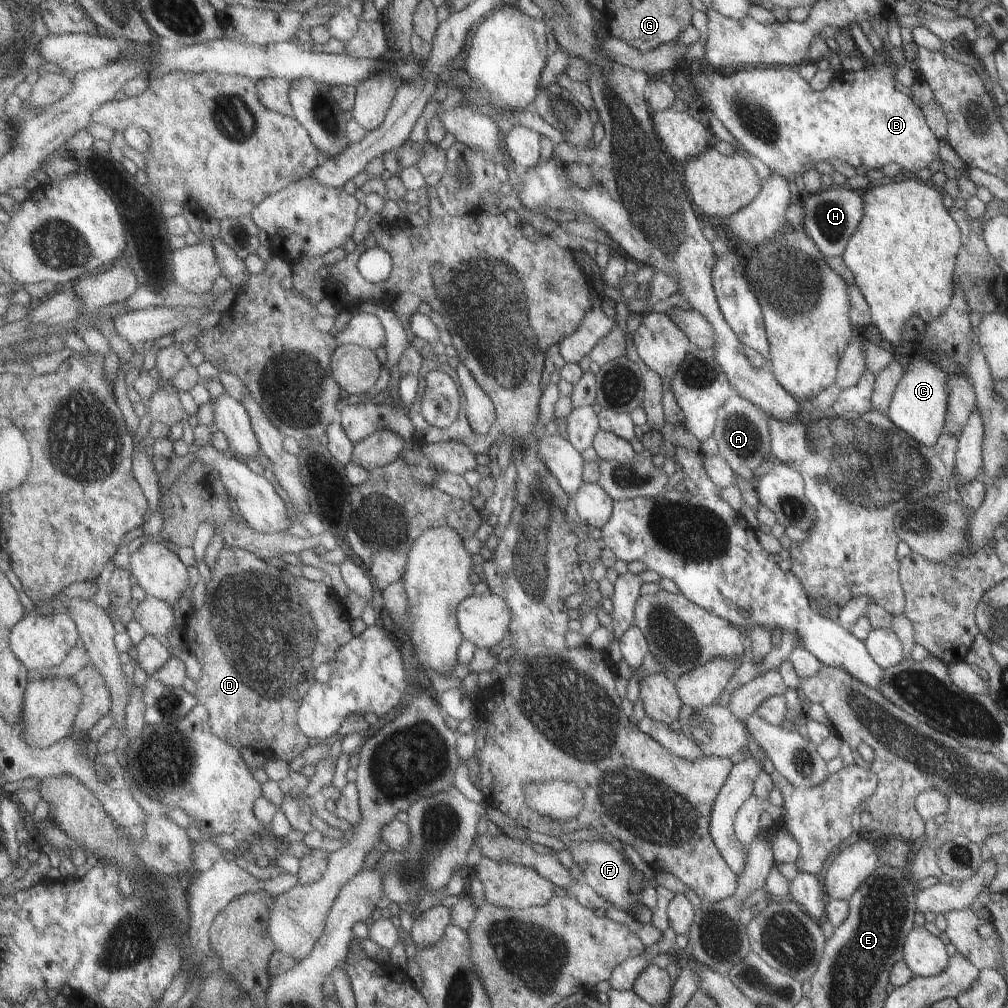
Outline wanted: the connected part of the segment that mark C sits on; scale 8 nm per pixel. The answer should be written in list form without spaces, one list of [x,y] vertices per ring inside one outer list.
[[[917,347],[912,360],[903,371],[884,415],[909,438],[915,439],[921,448],[931,446],[942,433],[944,416],[947,412],[948,390],[945,388],[948,381],[947,373],[940,370],[931,361],[925,359]]]

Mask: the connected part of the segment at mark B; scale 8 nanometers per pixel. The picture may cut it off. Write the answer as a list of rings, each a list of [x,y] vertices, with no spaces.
[[[789,65],[747,67],[731,75],[715,69],[707,72],[694,69],[689,72],[695,86],[694,94],[704,101],[704,107],[722,122],[745,152],[755,156],[761,164],[785,180],[790,174],[803,174],[810,169],[812,162],[818,163],[819,160],[839,159],[849,166],[866,166],[867,169],[881,169],[885,164],[895,162],[901,166],[902,174],[913,175],[938,157],[939,140],[929,130],[920,106],[913,102],[909,94],[895,90],[895,80],[884,66],[840,70],[820,91],[811,90],[803,80],[791,82]]]

